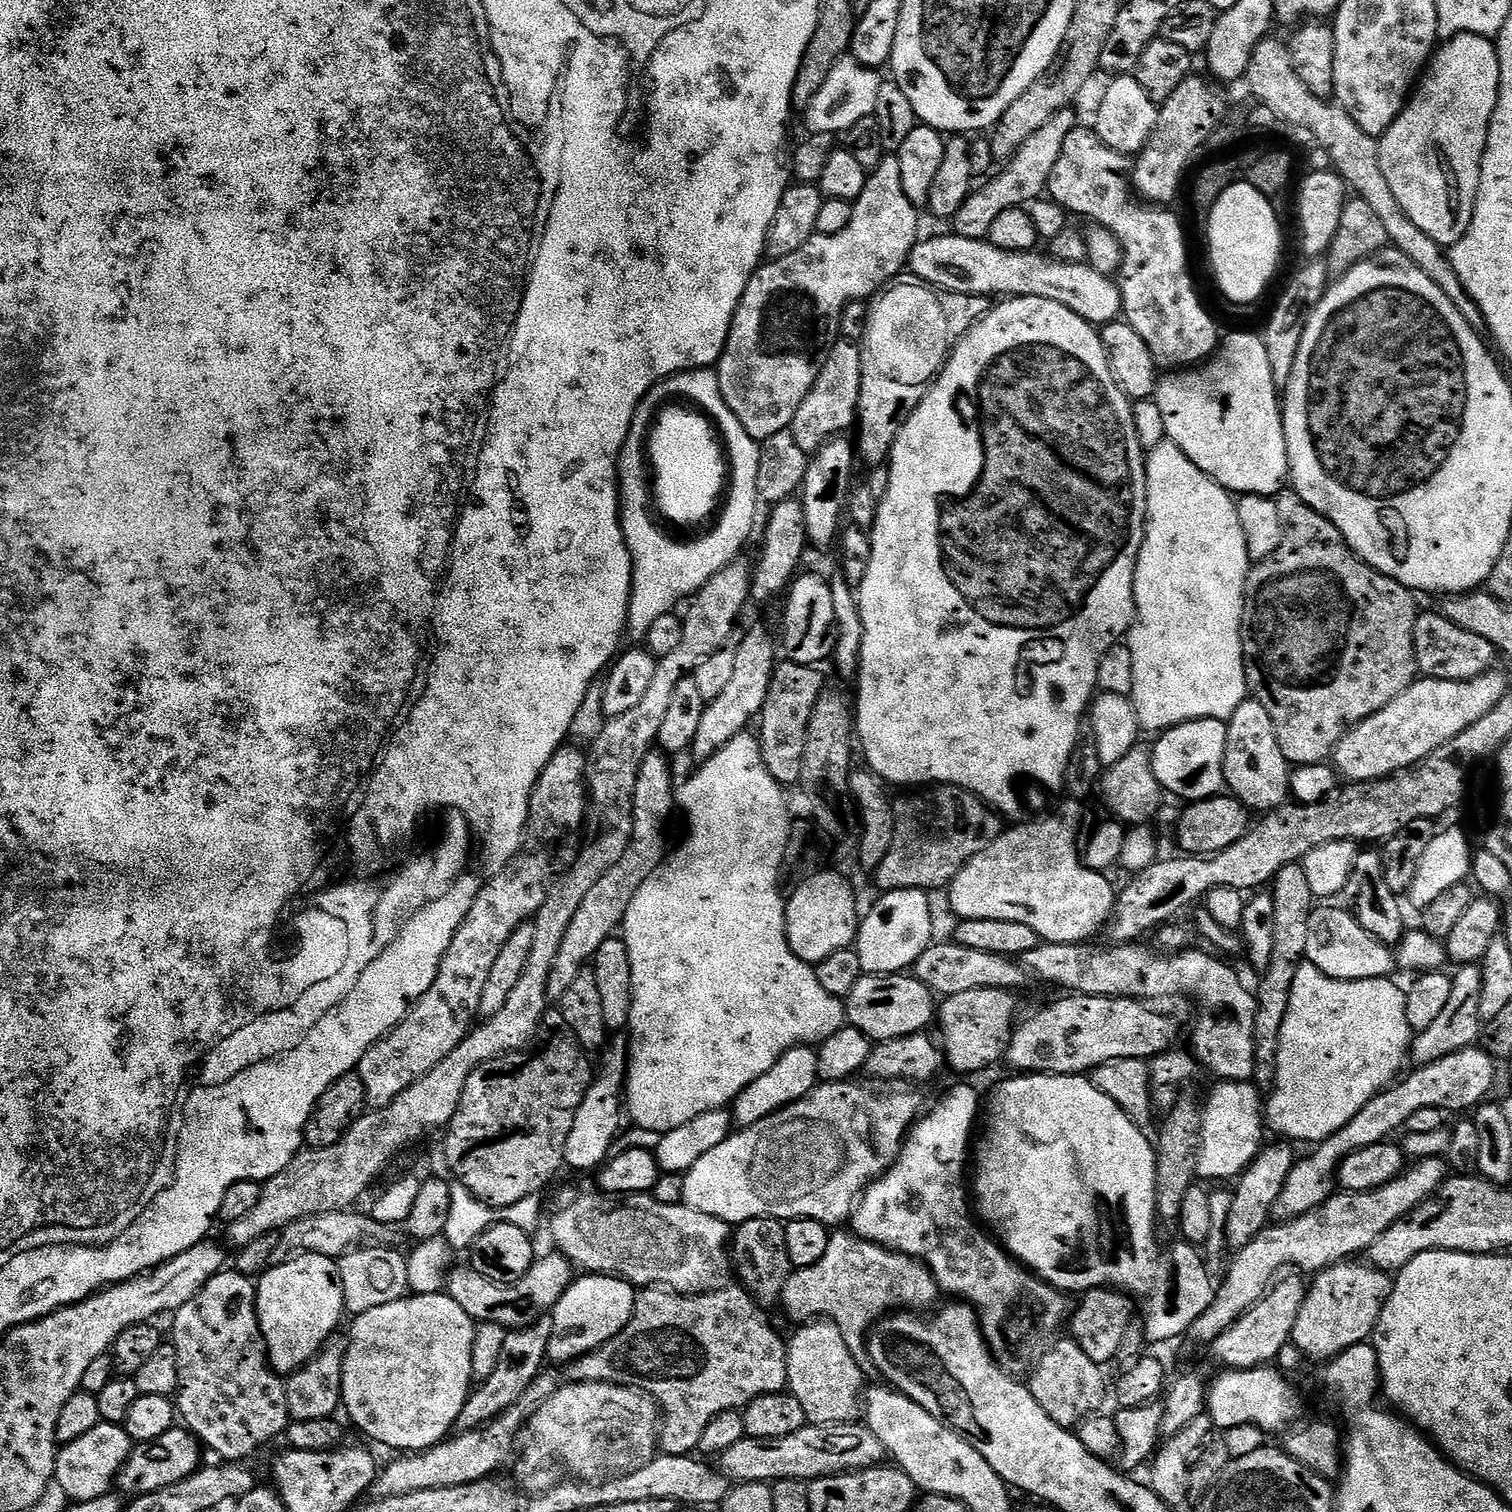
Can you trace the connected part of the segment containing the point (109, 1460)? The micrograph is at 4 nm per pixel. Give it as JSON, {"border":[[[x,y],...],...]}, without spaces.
{"border":[[[101,1422],[82,1438],[63,1445],[56,1453],[56,1475],[54,1482],[66,1490],[66,1498],[71,1503],[90,1502],[90,1498],[102,1498],[102,1494],[113,1491],[116,1476],[130,1458],[134,1441],[119,1424]]]}

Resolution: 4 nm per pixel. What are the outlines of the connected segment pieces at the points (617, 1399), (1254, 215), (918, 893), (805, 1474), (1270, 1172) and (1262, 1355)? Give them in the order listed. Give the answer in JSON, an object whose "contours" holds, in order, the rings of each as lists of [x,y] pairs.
{"contours":[[[[568,1382],[557,1387],[556,1392],[550,1398],[546,1398],[536,1407],[536,1413],[528,1417],[526,1427],[522,1432],[522,1447],[519,1449],[518,1455],[515,1457],[516,1464],[516,1480],[525,1488],[525,1493],[535,1494],[545,1492],[560,1484],[563,1480],[569,1478],[579,1478],[589,1482],[606,1480],[614,1476],[625,1476],[634,1470],[642,1470],[642,1466],[646,1466],[646,1462],[653,1460],[660,1448],[660,1430],[662,1427],[662,1413],[660,1405],[656,1403],[654,1397],[649,1396],[647,1392],[643,1392],[641,1388],[633,1388],[626,1384],[606,1384],[604,1382]]],[[[1237,182],[1224,191],[1222,198],[1218,198],[1211,212],[1207,213],[1208,256],[1212,259],[1213,270],[1216,271],[1216,284],[1224,291],[1225,298],[1236,304],[1254,303],[1276,276],[1276,267],[1280,264],[1280,247],[1284,244],[1276,208],[1277,205],[1267,196],[1263,196],[1252,184]]],[[[922,888],[894,890],[881,895],[880,901],[861,919],[854,941],[854,950],[865,974],[891,976],[915,965],[916,959],[933,943],[932,904]]],[[[867,1423],[855,1424],[808,1424],[802,1430],[794,1434],[786,1434],[786,1438],[754,1438],[745,1436],[743,1440],[734,1442],[730,1450],[720,1453],[718,1467],[731,1481],[762,1482],[772,1484],[778,1480],[803,1480],[811,1482],[818,1478],[837,1476],[839,1472],[857,1472],[863,1468],[874,1468],[878,1464],[885,1463],[886,1453],[878,1434],[870,1430]]],[[[1288,1142],[1264,1146],[1254,1157],[1253,1162],[1235,1181],[1233,1191],[1233,1206],[1230,1209],[1229,1220],[1225,1226],[1227,1247],[1239,1250],[1246,1247],[1251,1240],[1258,1238],[1263,1228],[1268,1227],[1273,1219],[1272,1207],[1278,1200],[1287,1175],[1290,1174],[1298,1161],[1298,1153]]],[[[1285,1275],[1277,1279],[1268,1292],[1230,1330],[1226,1330],[1210,1345],[1211,1352],[1216,1354],[1216,1360],[1228,1370],[1251,1370],[1271,1365],[1272,1360],[1281,1355],[1284,1349],[1292,1344],[1294,1322],[1298,1322],[1298,1310],[1302,1310],[1302,1302],[1306,1302],[1308,1284],[1305,1277]]]]}

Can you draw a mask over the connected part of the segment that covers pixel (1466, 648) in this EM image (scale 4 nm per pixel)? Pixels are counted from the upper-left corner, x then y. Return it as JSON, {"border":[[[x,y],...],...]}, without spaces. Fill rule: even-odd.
{"border":[[[1421,611],[1416,617],[1414,626],[1414,642],[1416,650],[1416,667],[1425,677],[1434,680],[1472,680],[1475,676],[1481,676],[1484,672],[1493,671],[1492,664],[1498,657],[1498,649],[1486,638],[1450,622],[1439,611]]]}

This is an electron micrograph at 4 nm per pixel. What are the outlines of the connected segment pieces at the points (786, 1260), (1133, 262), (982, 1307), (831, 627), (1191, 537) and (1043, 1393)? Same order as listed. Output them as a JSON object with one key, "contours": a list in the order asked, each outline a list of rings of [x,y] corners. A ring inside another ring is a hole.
{"contours":[[[[772,1216],[750,1218],[735,1225],[730,1240],[730,1258],[734,1272],[740,1275],[739,1283],[752,1293],[761,1305],[769,1306],[781,1299],[784,1287],[794,1271],[790,1262],[790,1250],[786,1250],[786,1230],[784,1224]]],[[[1078,126],[1068,135],[1066,142],[1062,142],[1062,154],[1058,154],[1058,162],[1054,162],[1046,192],[1061,208],[1069,213],[1089,216],[1089,221],[1103,225],[1117,237],[1124,248],[1124,263],[1120,265],[1118,273],[1120,293],[1124,299],[1123,319],[1131,328],[1138,330],[1161,369],[1184,370],[1207,361],[1215,353],[1218,347],[1216,320],[1200,301],[1200,292],[1196,289],[1196,280],[1188,265],[1188,240],[1184,237],[1179,218],[1168,212],[1172,210],[1167,207],[1132,200],[1134,189],[1128,173],[1130,164],[1124,160],[1127,160],[1125,153],[1115,152],[1103,144],[1095,131],[1088,129],[1087,132],[1084,126]]],[[[956,1084],[945,1094],[944,1100],[930,1108],[912,1125],[896,1163],[864,1189],[850,1217],[851,1231],[863,1240],[872,1240],[884,1248],[913,1256],[923,1262],[932,1272],[941,1293],[948,1295],[949,1292],[952,1295],[949,1297],[959,1298],[975,1308],[976,1315],[980,1318],[980,1331],[984,1333],[988,1349],[996,1357],[996,1363],[1009,1374],[1021,1374],[1020,1372],[1024,1371],[1027,1373],[1033,1367],[1041,1349],[1057,1335],[1055,1332],[1063,1324],[1065,1327],[1065,1293],[1048,1281],[1040,1279],[1035,1272],[1009,1255],[981,1227],[970,1207],[970,1192],[969,1189],[968,1192],[964,1189],[964,1167],[967,1164],[969,1167],[970,1164],[970,1149],[974,1144],[972,1127],[976,1124],[976,1115],[979,1112],[981,1115],[982,1112],[979,1094],[968,1084]]],[[[797,575],[792,587],[787,593],[788,609],[784,612],[784,640],[782,636],[782,652],[787,659],[795,664],[823,665],[823,660],[833,655],[836,646],[836,614],[834,612],[834,594],[832,585],[820,576]]],[[[1165,442],[1147,453],[1146,482],[1148,483],[1148,526],[1144,529],[1144,541],[1138,554],[1136,573],[1134,574],[1134,594],[1136,595],[1136,619],[1131,632],[1126,637],[1130,654],[1134,654],[1134,690],[1131,694],[1132,705],[1136,708],[1136,717],[1145,733],[1159,734],[1165,728],[1175,724],[1185,724],[1187,720],[1231,720],[1234,710],[1249,699],[1248,675],[1244,669],[1244,597],[1248,587],[1250,561],[1244,523],[1236,509],[1237,501],[1227,488],[1211,480],[1205,472],[1198,470],[1194,462],[1178,445]]],[[[1071,1338],[1059,1340],[1057,1339],[1039,1357],[1031,1373],[1033,1376],[1032,1380],[1030,1379],[1030,1387],[1034,1398],[1042,1406],[1042,1410],[1046,1410],[1046,1414],[1050,1414],[1054,1422],[1072,1430],[1103,1409],[1100,1407],[1104,1404],[1105,1369],[1089,1358],[1075,1340]]]]}

